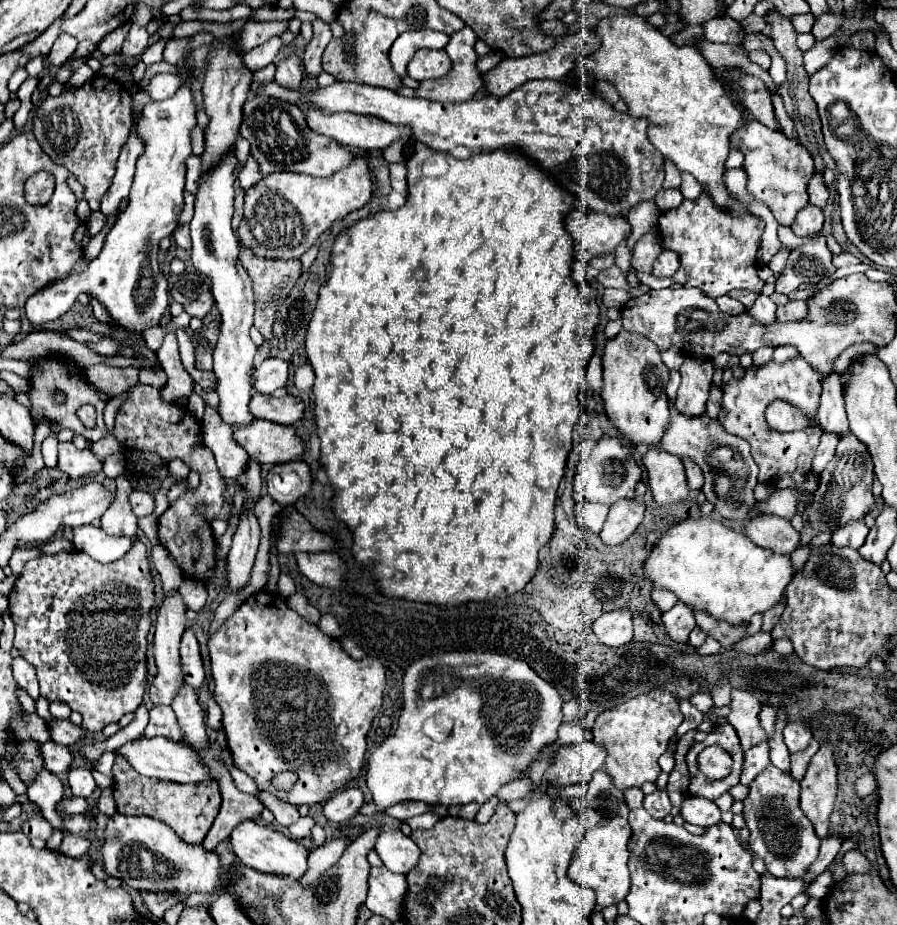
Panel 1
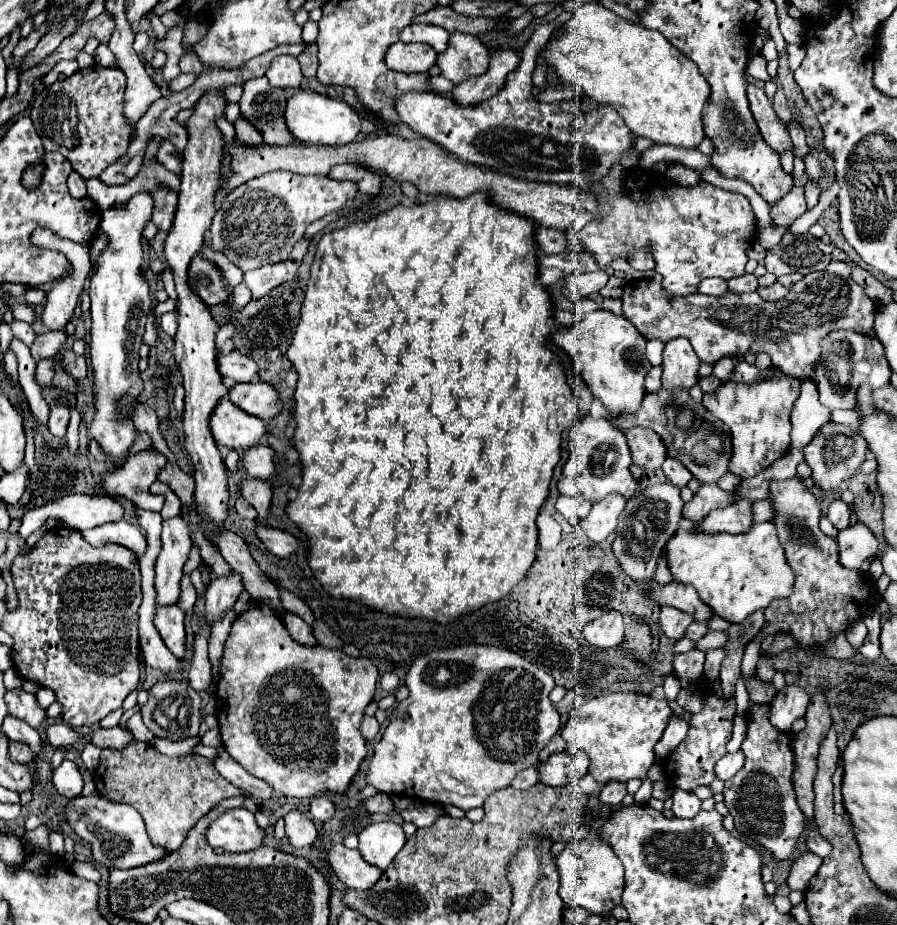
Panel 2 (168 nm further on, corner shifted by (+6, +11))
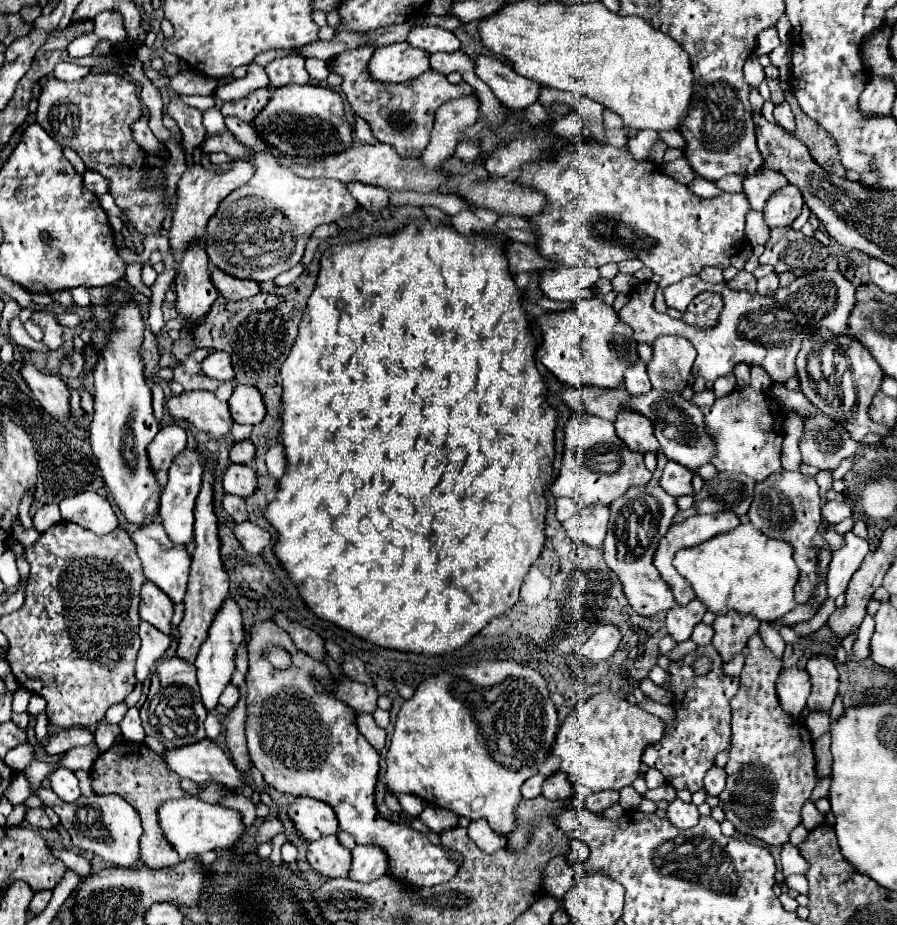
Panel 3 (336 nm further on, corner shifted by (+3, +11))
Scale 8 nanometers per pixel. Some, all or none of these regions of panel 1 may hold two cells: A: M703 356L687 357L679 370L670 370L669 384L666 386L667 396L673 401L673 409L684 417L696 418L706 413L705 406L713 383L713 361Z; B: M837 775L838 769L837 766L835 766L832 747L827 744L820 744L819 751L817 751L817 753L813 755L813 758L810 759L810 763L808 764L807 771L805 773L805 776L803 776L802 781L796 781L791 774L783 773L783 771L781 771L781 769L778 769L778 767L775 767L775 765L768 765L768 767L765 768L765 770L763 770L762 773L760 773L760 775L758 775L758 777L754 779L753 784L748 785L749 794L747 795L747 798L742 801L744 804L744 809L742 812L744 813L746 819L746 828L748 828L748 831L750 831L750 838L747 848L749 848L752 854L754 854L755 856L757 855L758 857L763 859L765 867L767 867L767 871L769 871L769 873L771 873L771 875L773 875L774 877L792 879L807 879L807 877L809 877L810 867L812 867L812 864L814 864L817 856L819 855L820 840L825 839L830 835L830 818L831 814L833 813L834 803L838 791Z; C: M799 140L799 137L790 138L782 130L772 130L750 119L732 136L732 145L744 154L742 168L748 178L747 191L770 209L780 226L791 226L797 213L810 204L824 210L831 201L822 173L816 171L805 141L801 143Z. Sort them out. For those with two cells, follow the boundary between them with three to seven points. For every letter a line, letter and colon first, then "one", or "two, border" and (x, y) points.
A: two, border (679, 370), (681, 379), (673, 401)
B: two, border (800, 782), (800, 809), (812, 825), (819, 840)
C: two, border (816, 171), (807, 184), (808, 201), (810, 203)

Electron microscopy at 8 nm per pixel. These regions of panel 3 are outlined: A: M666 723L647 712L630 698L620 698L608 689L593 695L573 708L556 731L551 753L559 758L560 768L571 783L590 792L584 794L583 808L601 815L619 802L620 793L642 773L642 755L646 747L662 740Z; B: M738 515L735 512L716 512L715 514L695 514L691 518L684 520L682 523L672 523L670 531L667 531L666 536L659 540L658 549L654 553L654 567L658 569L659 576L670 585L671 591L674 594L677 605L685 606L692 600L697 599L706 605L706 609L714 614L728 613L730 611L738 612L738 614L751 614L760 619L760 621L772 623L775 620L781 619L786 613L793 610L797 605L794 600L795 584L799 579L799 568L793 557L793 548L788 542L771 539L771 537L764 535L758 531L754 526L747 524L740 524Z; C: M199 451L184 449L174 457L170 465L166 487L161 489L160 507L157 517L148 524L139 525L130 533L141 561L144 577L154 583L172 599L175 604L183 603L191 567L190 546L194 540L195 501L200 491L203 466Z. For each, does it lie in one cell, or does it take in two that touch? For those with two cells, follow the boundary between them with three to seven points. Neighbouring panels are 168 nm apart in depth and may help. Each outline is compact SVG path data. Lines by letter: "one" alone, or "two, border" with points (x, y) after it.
A: two, border (590, 791), (608, 788), (618, 791)
B: two, border (739, 523), (729, 531), (683, 547), (674, 555), (673, 566), (690, 585), (695, 598)
C: two, border (157, 516), (168, 538), (174, 544), (189, 548)

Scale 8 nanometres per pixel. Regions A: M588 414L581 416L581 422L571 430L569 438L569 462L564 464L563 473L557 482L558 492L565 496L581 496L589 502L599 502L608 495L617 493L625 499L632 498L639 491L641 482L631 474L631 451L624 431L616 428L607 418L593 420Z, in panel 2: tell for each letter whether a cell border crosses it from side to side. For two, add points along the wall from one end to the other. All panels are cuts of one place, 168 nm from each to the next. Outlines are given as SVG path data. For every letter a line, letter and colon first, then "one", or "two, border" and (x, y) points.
A: one

